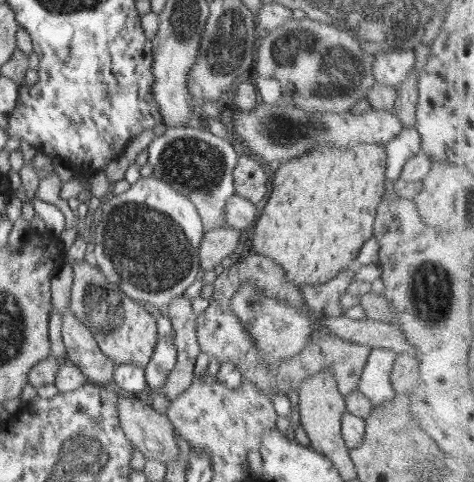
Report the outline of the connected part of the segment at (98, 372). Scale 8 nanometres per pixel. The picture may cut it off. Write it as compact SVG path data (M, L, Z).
M71 310L62 316L62 338L67 351L66 362L72 363L79 368L89 383L114 388L114 362L110 358L107 358L100 350L96 339L91 333L92 331L82 321L79 321L79 318L73 315Z

